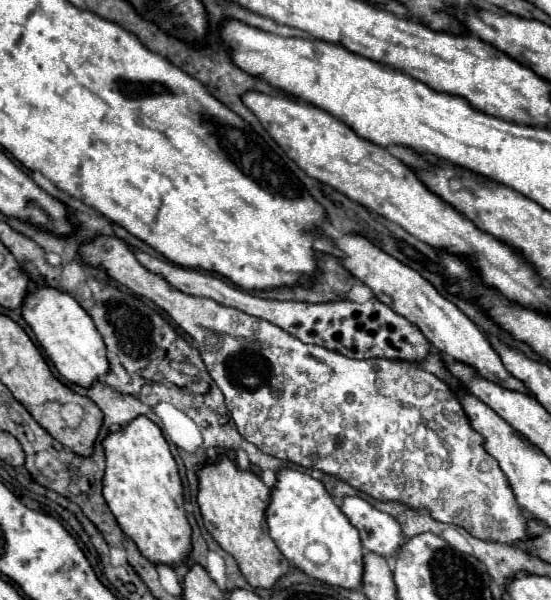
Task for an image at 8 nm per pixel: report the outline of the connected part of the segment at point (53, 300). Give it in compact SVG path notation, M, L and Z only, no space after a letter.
M33 284L21 304L21 314L25 322L35 332L39 344L55 362L61 376L79 386L89 386L93 380L101 378L109 364L105 356L105 344L91 320L91 316L63 290Z

